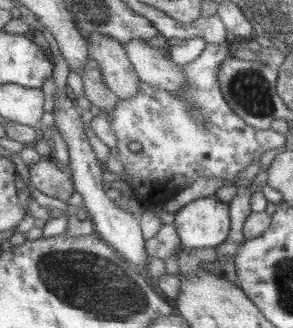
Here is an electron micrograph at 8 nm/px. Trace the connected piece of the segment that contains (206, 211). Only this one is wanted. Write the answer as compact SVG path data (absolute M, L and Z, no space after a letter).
M214 195L192 200L175 212L173 228L178 235L180 244L184 244L188 248L218 246L229 231L229 206Z

